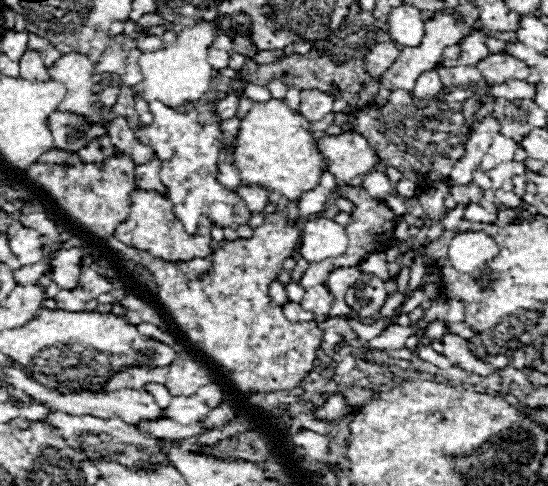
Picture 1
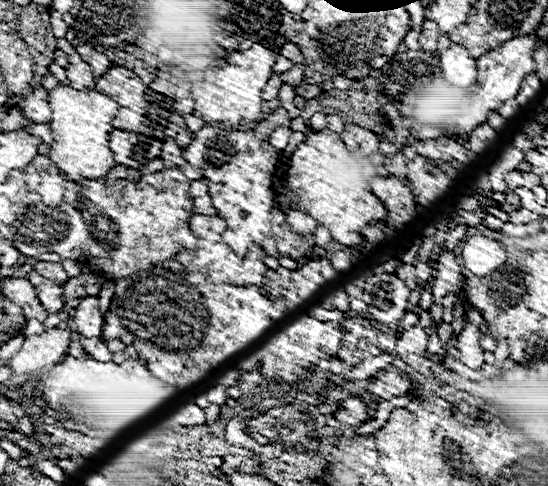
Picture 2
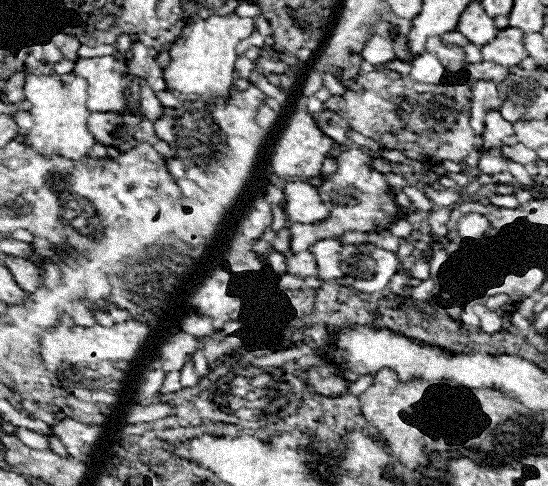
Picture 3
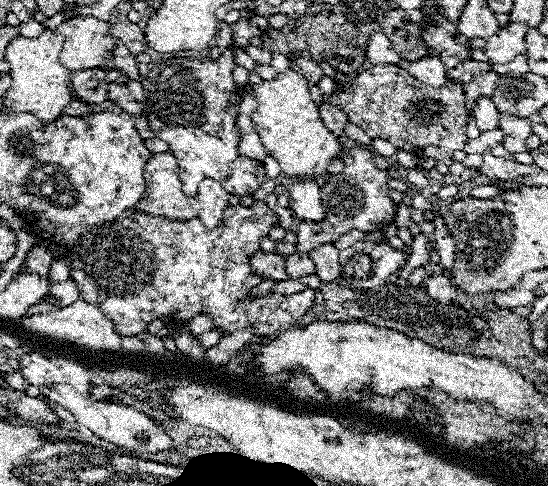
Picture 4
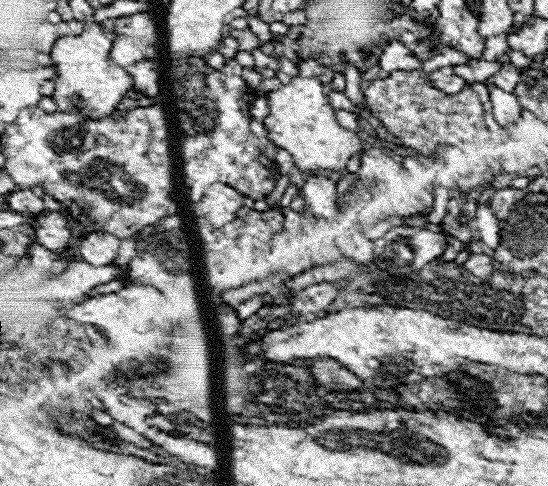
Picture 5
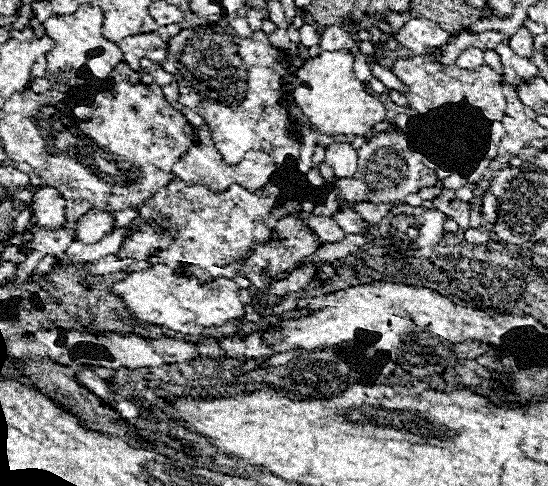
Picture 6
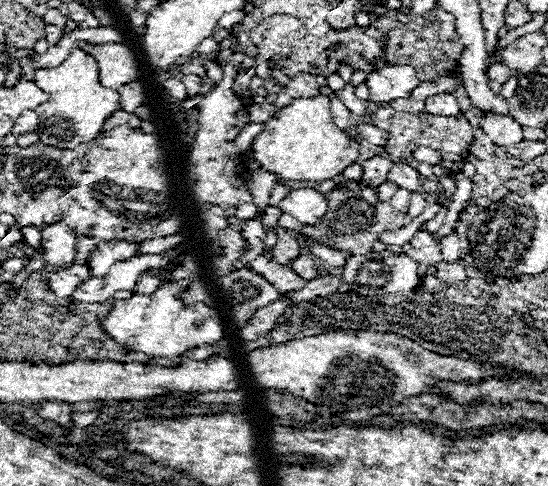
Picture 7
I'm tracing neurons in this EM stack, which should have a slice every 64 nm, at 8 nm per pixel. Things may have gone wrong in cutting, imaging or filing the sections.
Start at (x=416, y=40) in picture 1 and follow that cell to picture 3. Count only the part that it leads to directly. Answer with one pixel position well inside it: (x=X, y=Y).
(x=405, y=3)

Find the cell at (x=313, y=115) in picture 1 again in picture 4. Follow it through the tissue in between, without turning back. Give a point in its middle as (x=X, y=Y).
(x=312, y=72)

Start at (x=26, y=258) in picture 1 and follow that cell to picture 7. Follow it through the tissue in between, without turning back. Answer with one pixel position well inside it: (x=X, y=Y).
(x=58, y=241)

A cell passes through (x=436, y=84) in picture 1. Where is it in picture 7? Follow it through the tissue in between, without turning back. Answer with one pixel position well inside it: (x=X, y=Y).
(x=444, y=105)

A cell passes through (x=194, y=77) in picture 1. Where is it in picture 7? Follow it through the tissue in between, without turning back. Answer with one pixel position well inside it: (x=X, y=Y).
(x=180, y=25)

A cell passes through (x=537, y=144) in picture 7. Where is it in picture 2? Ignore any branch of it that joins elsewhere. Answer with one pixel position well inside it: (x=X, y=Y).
(x=519, y=179)

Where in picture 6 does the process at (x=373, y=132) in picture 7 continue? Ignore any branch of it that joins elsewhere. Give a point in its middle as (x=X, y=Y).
(x=384, y=75)

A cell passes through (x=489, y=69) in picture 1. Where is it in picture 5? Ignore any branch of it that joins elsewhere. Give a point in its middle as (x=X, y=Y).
(x=532, y=40)

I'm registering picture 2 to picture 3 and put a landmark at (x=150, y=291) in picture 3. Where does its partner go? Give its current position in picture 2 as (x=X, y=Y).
(x=150, y=320)

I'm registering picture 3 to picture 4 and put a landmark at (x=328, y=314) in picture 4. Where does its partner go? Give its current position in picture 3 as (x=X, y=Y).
(x=330, y=312)

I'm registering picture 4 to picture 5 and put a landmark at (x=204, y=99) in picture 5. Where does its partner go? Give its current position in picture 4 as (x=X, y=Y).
(x=198, y=93)

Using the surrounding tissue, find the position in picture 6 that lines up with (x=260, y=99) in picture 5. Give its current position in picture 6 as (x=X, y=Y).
(x=286, y=68)

